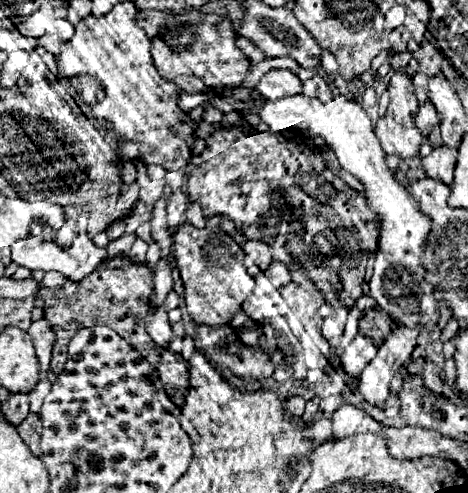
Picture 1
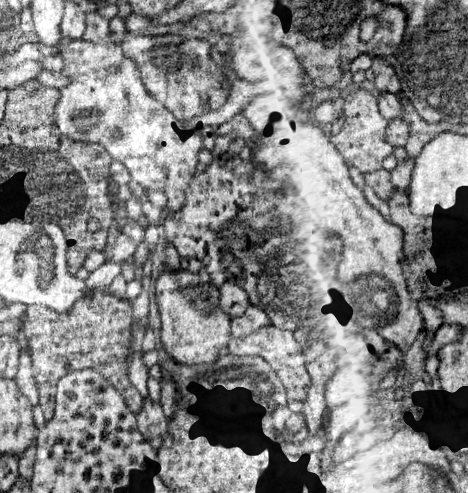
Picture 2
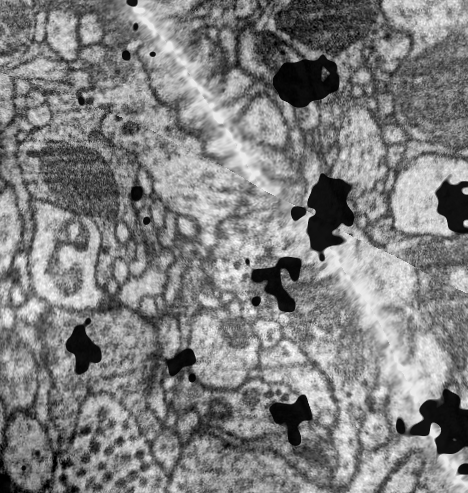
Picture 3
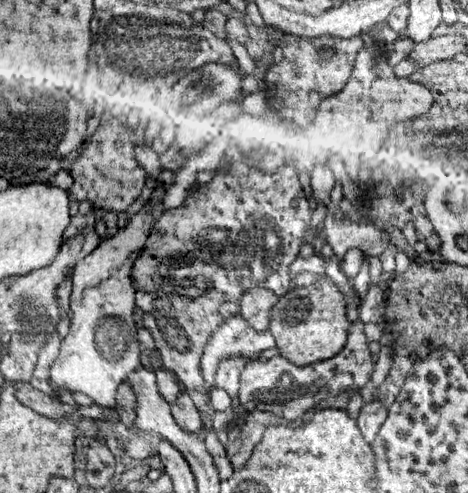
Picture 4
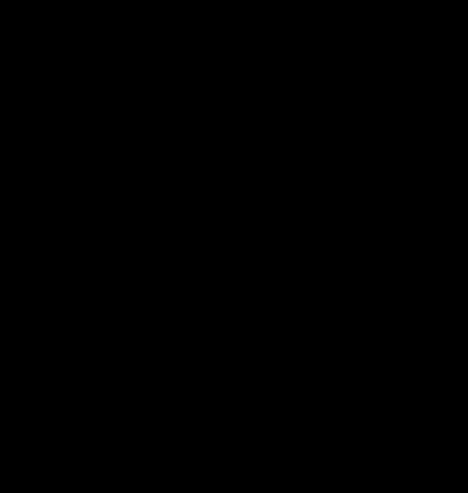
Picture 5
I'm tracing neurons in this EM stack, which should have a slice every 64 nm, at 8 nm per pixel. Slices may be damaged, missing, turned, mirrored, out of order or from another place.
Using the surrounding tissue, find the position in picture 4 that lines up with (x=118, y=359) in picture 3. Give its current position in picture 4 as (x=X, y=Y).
(x=423, y=309)

